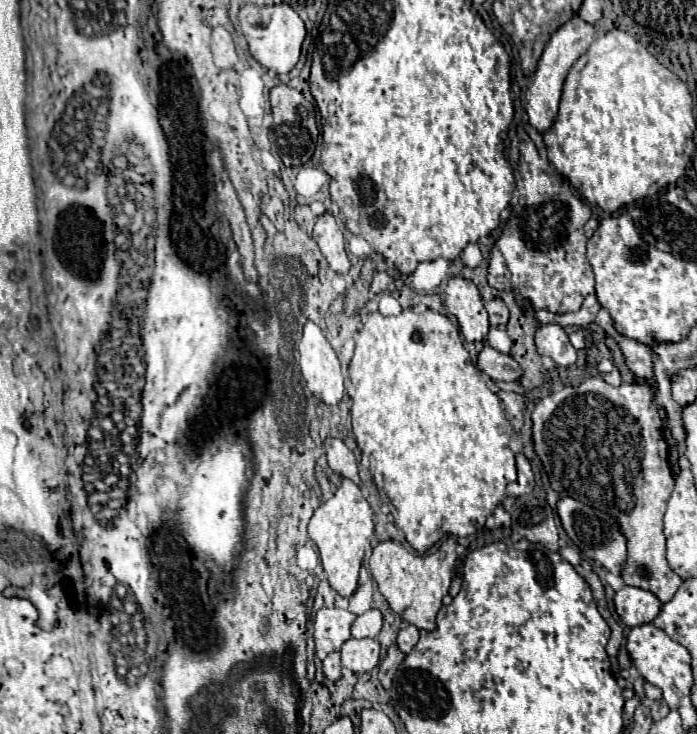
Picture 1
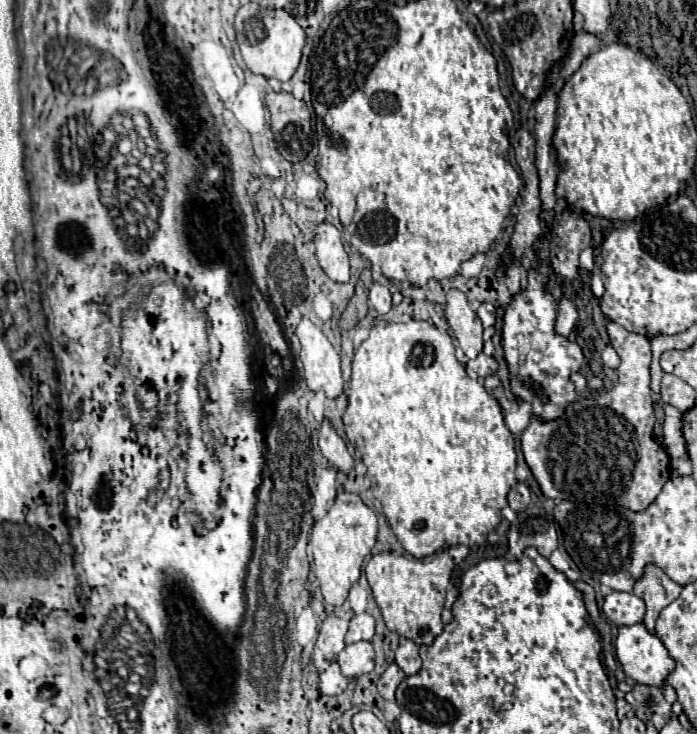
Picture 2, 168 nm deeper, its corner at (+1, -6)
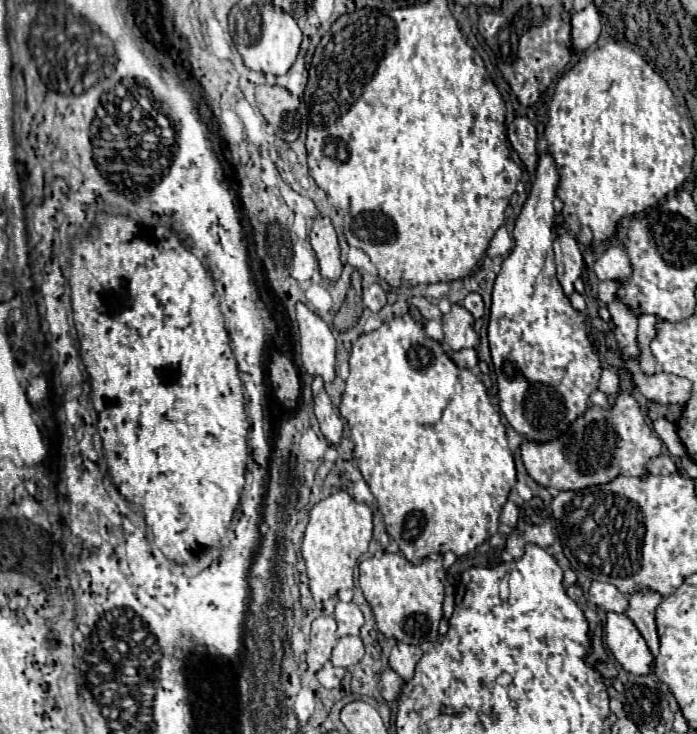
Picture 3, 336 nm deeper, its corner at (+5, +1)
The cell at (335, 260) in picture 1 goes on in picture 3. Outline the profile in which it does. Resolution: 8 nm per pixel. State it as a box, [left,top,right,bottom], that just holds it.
[309,217,343,279]

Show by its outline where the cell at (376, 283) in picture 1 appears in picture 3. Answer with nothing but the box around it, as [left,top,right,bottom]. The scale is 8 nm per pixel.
[363,283,387,313]

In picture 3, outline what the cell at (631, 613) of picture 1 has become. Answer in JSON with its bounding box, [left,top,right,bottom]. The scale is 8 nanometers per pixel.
[587,581,629,613]

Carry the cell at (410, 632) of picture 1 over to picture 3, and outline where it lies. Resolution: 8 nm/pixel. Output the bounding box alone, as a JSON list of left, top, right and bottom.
[389,643,421,681]

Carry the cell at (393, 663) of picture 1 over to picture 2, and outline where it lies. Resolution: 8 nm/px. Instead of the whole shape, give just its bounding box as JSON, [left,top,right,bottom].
[377,662,405,700]

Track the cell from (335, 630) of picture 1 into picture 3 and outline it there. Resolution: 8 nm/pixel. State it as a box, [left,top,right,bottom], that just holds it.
[307,617,337,671]

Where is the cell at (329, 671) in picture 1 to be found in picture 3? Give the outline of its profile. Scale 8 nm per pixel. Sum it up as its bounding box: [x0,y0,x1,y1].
[317,661,345,689]

